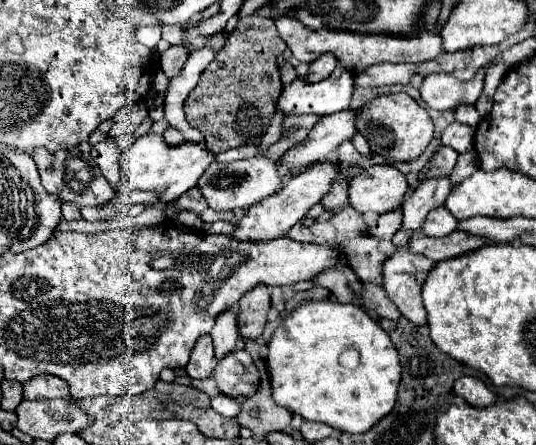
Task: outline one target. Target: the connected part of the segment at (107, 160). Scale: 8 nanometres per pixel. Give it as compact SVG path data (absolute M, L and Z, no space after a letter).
M113 137L103 139L101 143L93 145L93 149L91 149L93 161L99 165L103 177L109 181L111 187L117 187L117 183L119 183L119 163L117 163L119 155L121 155L121 149L113 141Z

